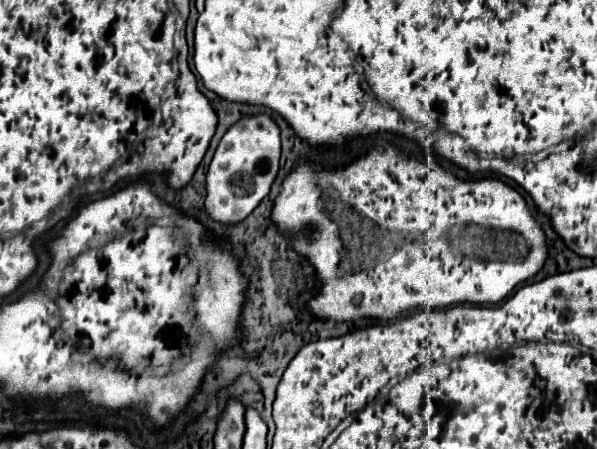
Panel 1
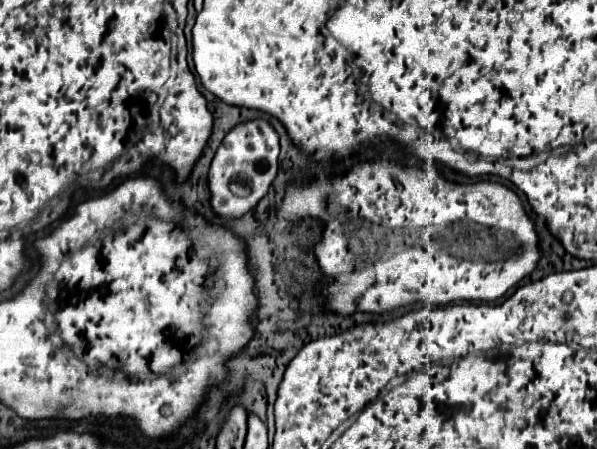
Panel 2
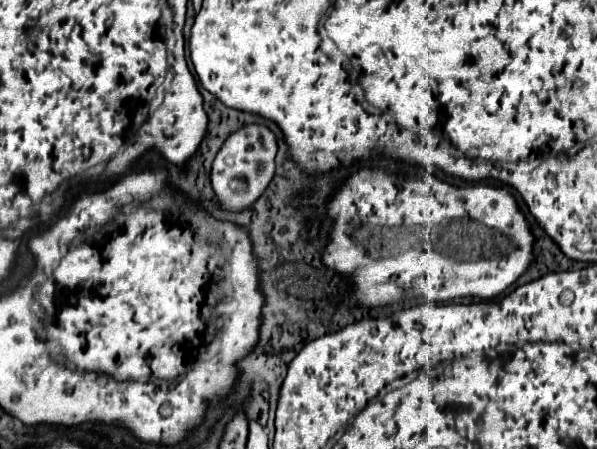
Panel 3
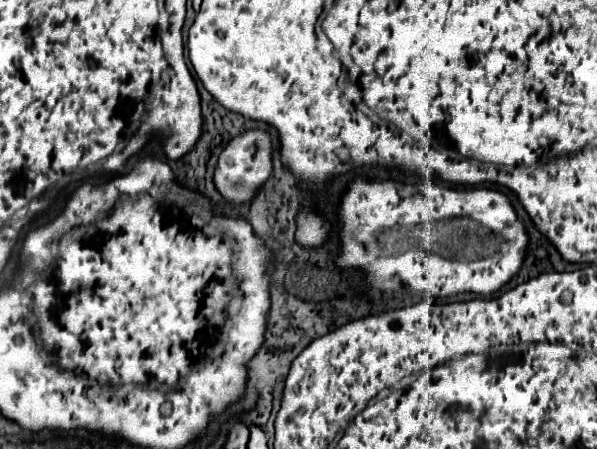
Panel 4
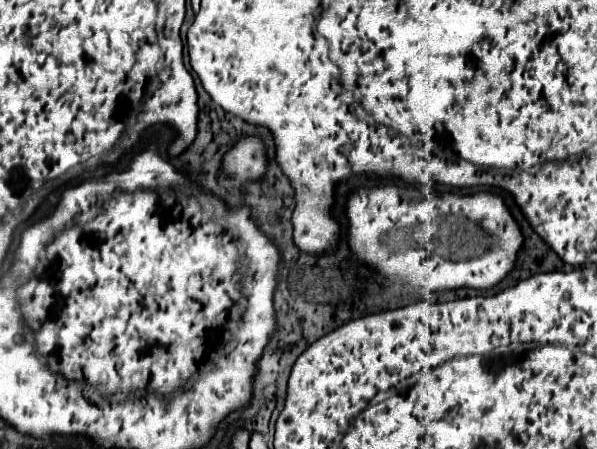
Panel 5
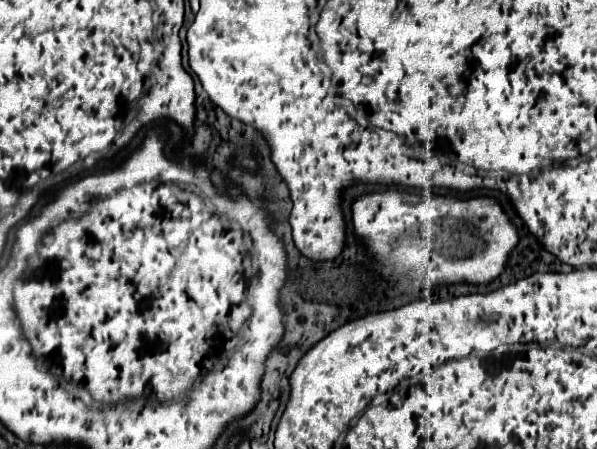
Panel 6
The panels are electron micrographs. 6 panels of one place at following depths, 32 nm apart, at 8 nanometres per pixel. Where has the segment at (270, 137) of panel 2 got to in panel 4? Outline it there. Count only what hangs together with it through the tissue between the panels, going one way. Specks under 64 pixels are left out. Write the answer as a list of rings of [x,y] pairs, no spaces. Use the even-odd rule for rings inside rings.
[[[250,130],[250,132],[236,136],[234,140],[230,140],[230,144],[222,150],[216,172],[214,172],[214,182],[216,182],[218,192],[224,198],[228,198],[236,204],[242,204],[242,202],[248,202],[254,196],[254,192],[268,180],[270,172],[272,172],[270,136],[262,130]]]

